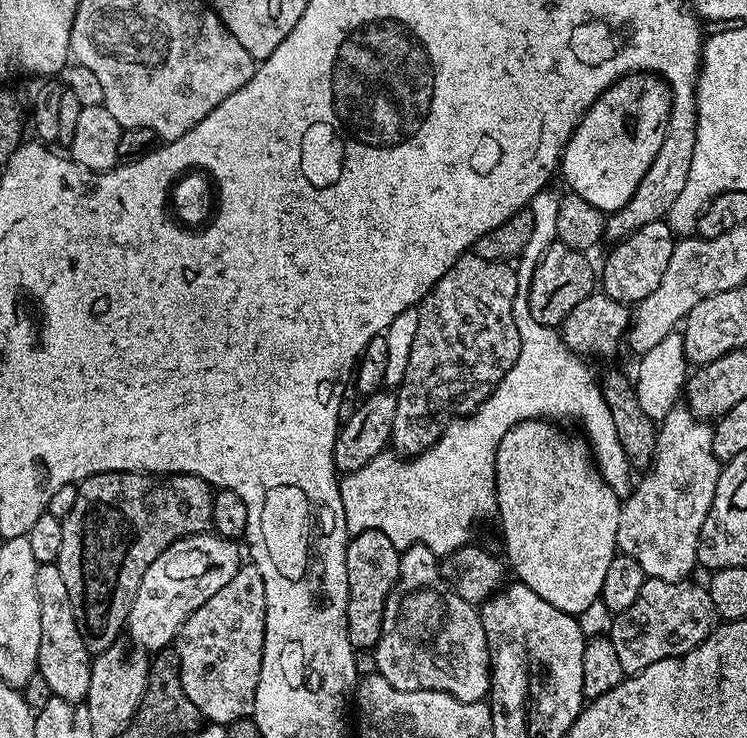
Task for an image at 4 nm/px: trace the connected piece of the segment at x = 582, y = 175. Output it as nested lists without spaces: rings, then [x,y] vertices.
[[[633,74],[617,80],[592,103],[592,107],[585,110],[578,126],[572,131],[572,137],[568,139],[568,145],[562,153],[562,176],[564,172],[567,187],[586,198],[590,206],[602,213],[611,214],[624,208],[634,190],[638,190],[646,170],[656,163],[658,150],[662,150],[664,139],[670,134],[671,119],[672,92],[659,76]]]

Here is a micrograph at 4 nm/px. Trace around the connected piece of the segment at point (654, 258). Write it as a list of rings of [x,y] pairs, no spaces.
[[[667,219],[655,220],[638,230],[634,230],[623,240],[615,241],[611,246],[612,253],[604,260],[604,269],[601,267],[598,272],[599,287],[614,302],[635,306],[641,304],[654,290],[658,290],[658,282],[662,282],[662,274],[666,274],[666,265],[670,263],[670,254],[674,254],[674,246],[677,237],[672,235]]]

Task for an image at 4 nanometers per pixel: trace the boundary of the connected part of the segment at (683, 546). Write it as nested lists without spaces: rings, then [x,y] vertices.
[[[680,406],[672,408],[670,414],[666,414],[666,418],[659,421],[652,463],[644,474],[646,476],[641,480],[639,477],[638,483],[627,493],[628,500],[626,496],[621,503],[616,535],[617,549],[623,555],[634,558],[638,566],[642,566],[645,577],[666,582],[686,580],[693,575],[692,568],[697,567],[696,551],[702,522],[706,522],[706,514],[710,514],[722,467],[712,449],[713,431],[711,423],[696,419],[691,412]]]

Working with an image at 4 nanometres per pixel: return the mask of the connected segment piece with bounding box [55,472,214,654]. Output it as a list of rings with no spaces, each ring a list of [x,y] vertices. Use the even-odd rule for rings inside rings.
[[[103,472],[94,474],[79,481],[76,490],[76,501],[74,510],[65,516],[62,521],[62,550],[58,550],[56,565],[58,570],[62,570],[62,578],[66,582],[66,590],[70,593],[70,606],[74,606],[74,618],[78,622],[78,630],[82,634],[82,642],[86,642],[86,650],[93,654],[105,652],[107,648],[113,647],[116,640],[125,631],[128,622],[128,611],[138,594],[138,586],[142,586],[142,574],[150,570],[150,562],[166,550],[174,541],[181,540],[184,536],[193,536],[199,532],[206,532],[212,528],[212,497],[214,489],[202,478],[189,476],[187,474],[153,474],[150,472]]]

